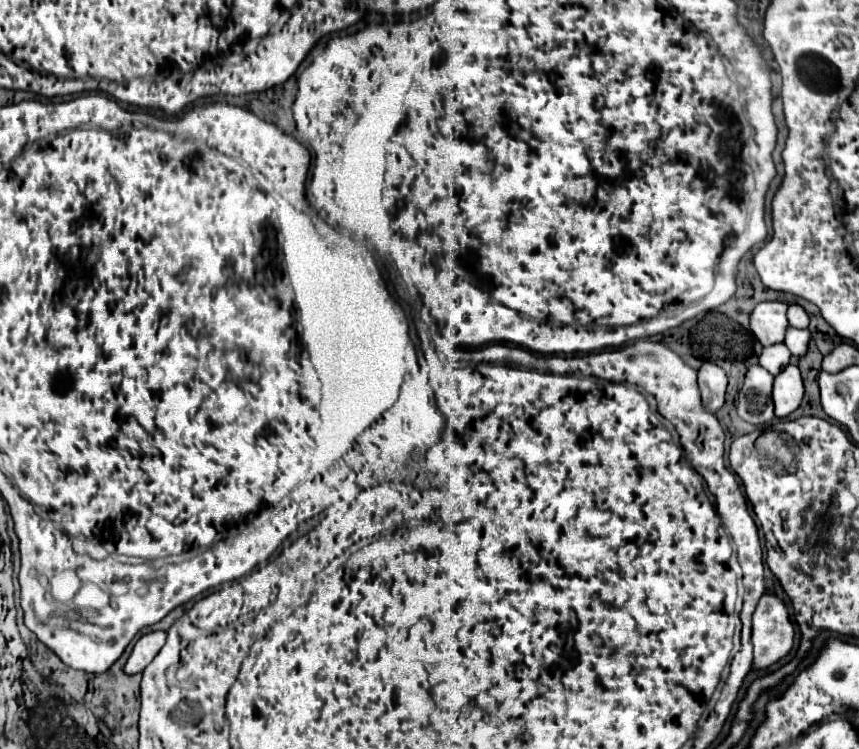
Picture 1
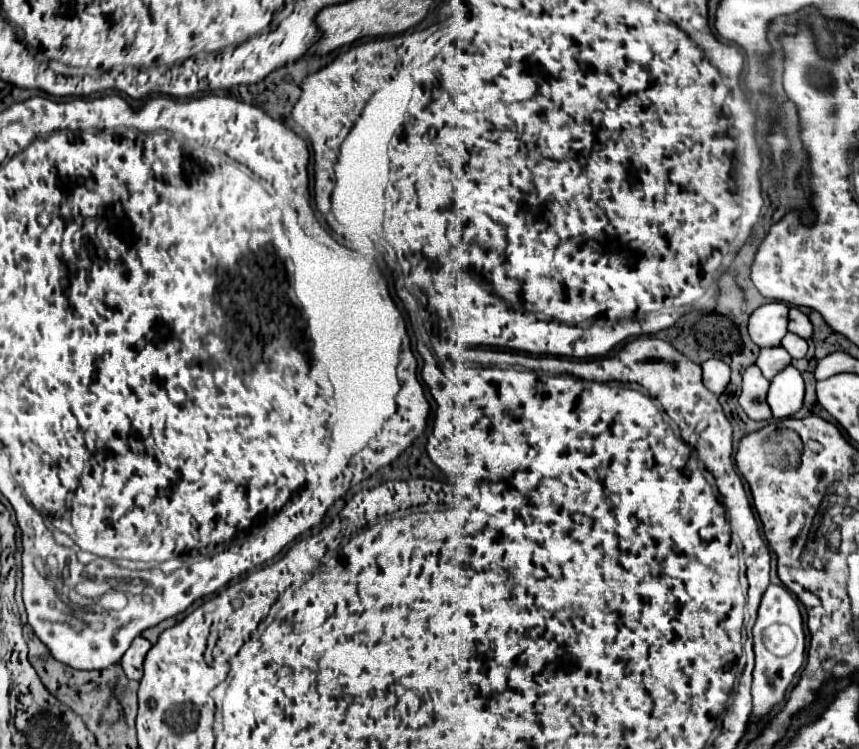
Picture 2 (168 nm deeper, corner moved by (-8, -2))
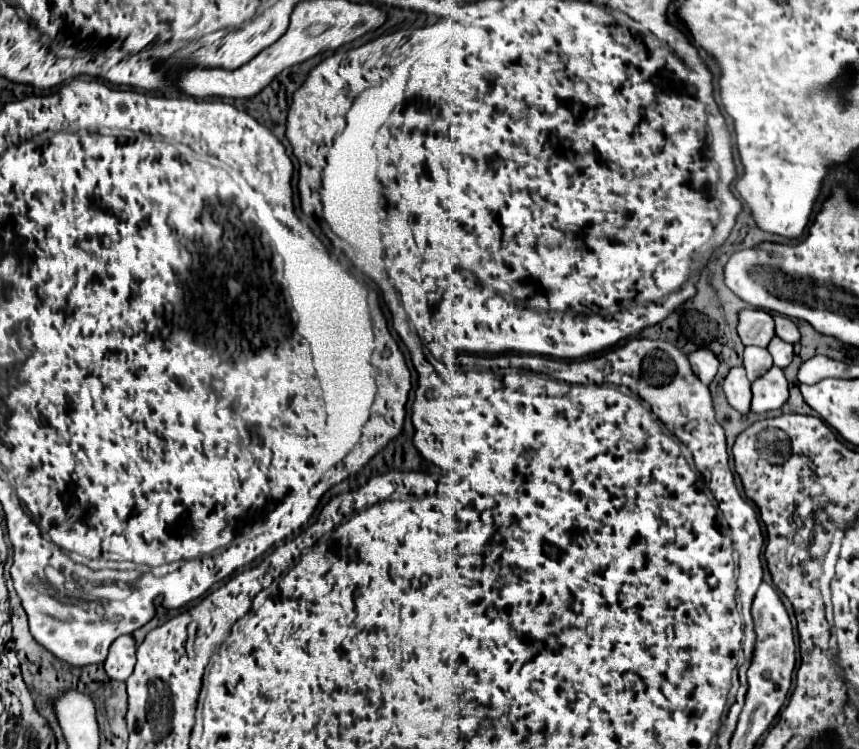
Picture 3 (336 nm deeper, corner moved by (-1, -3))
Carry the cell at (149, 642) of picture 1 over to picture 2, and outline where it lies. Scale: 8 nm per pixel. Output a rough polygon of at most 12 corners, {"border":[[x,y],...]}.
{"border":[[137,637],[123,655],[125,675],[141,679],[143,661],[151,649],[145,637]]}

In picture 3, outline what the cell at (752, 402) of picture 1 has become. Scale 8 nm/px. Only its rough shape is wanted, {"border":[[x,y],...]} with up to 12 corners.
{"border":[[730,368],[722,390],[728,404],[750,412],[752,392],[744,368]]}

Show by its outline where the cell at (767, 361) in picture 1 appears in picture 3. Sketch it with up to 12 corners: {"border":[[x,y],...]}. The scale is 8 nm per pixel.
{"border":[[766,348],[744,350],[744,370],[750,382],[772,368]]}

